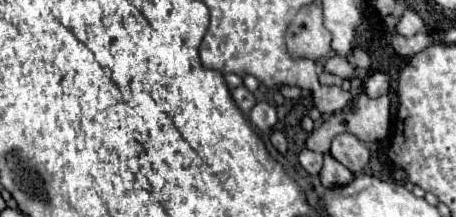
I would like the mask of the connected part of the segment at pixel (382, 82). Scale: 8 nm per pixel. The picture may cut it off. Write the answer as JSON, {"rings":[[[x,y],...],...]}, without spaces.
{"rings":[[[373,73],[367,83],[365,83],[365,91],[369,97],[379,97],[383,93],[389,91],[389,75],[387,73]]]}

